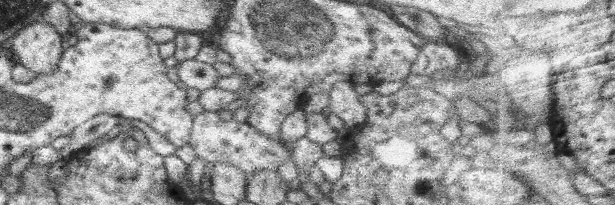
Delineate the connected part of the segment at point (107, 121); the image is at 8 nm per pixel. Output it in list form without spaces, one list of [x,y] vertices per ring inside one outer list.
[[[99,113],[99,115],[84,121],[72,131],[69,144],[60,149],[62,159],[68,159],[73,152],[79,151],[87,147],[90,142],[103,137],[119,123],[121,123],[119,117],[108,113]]]

